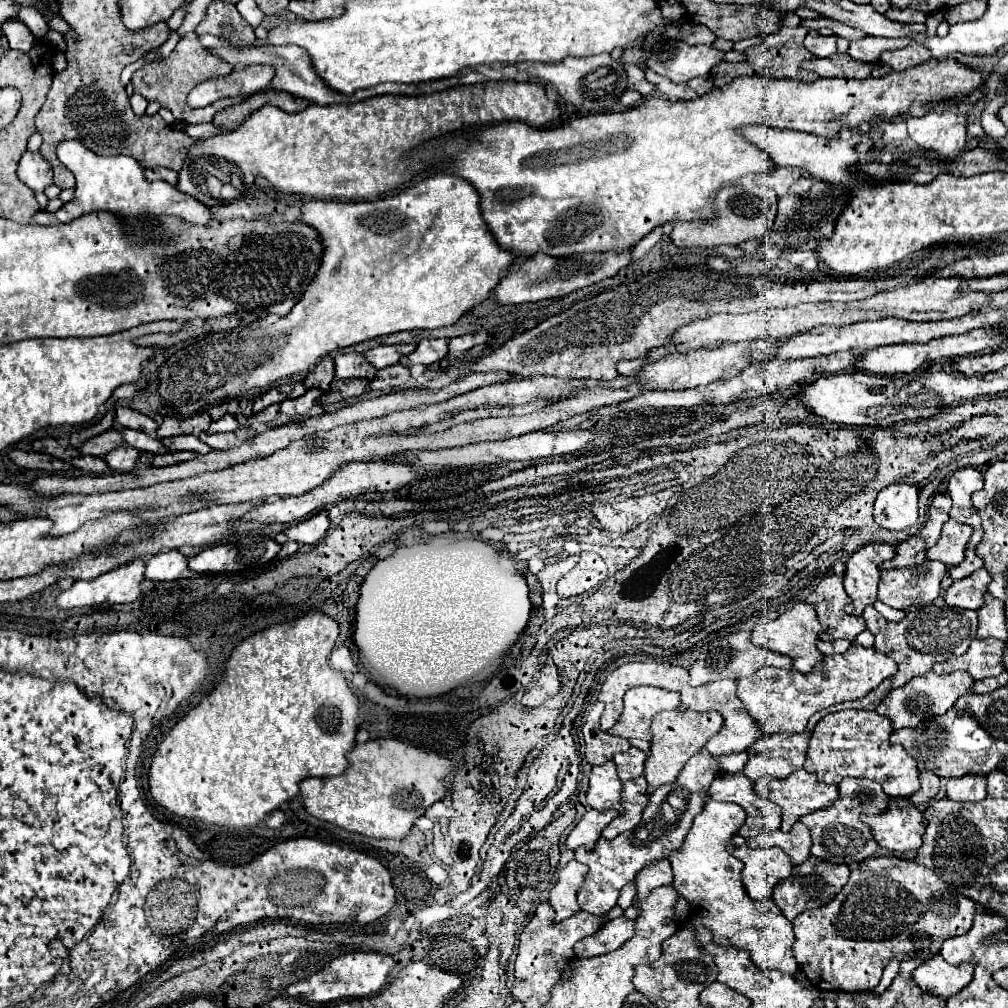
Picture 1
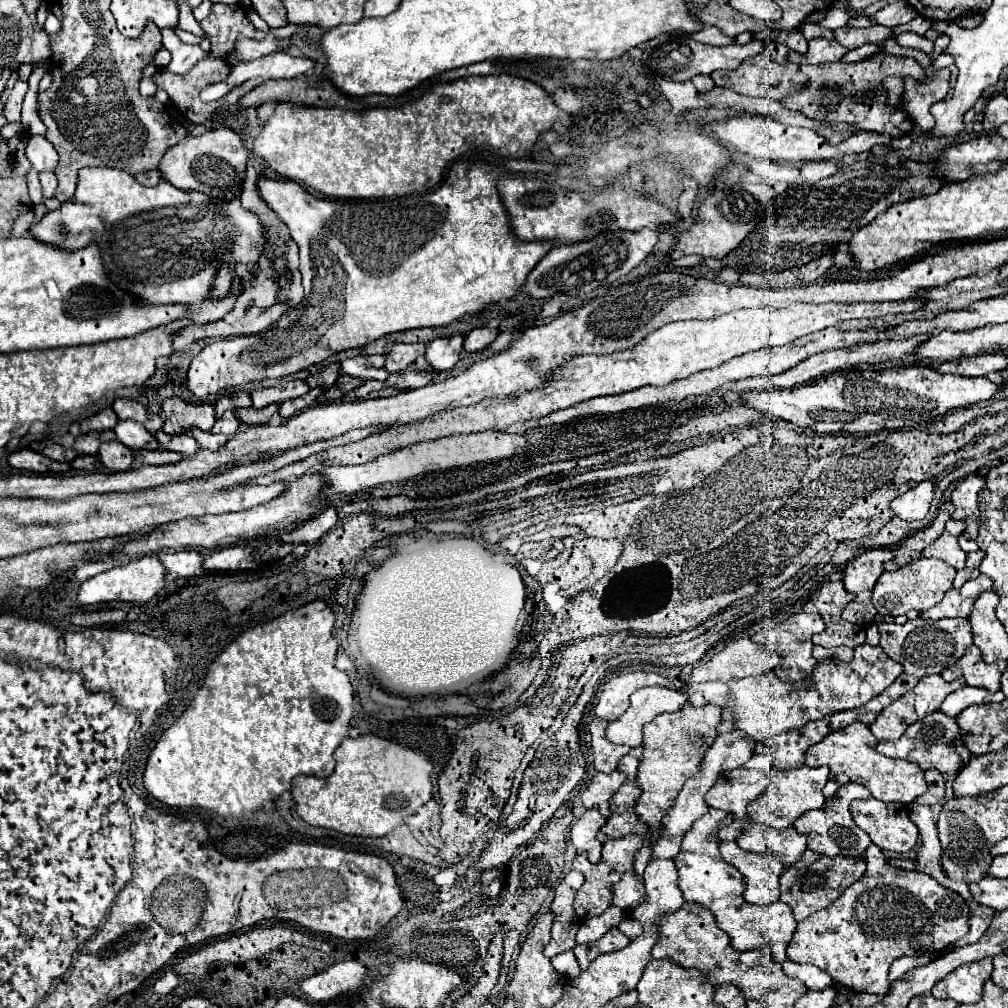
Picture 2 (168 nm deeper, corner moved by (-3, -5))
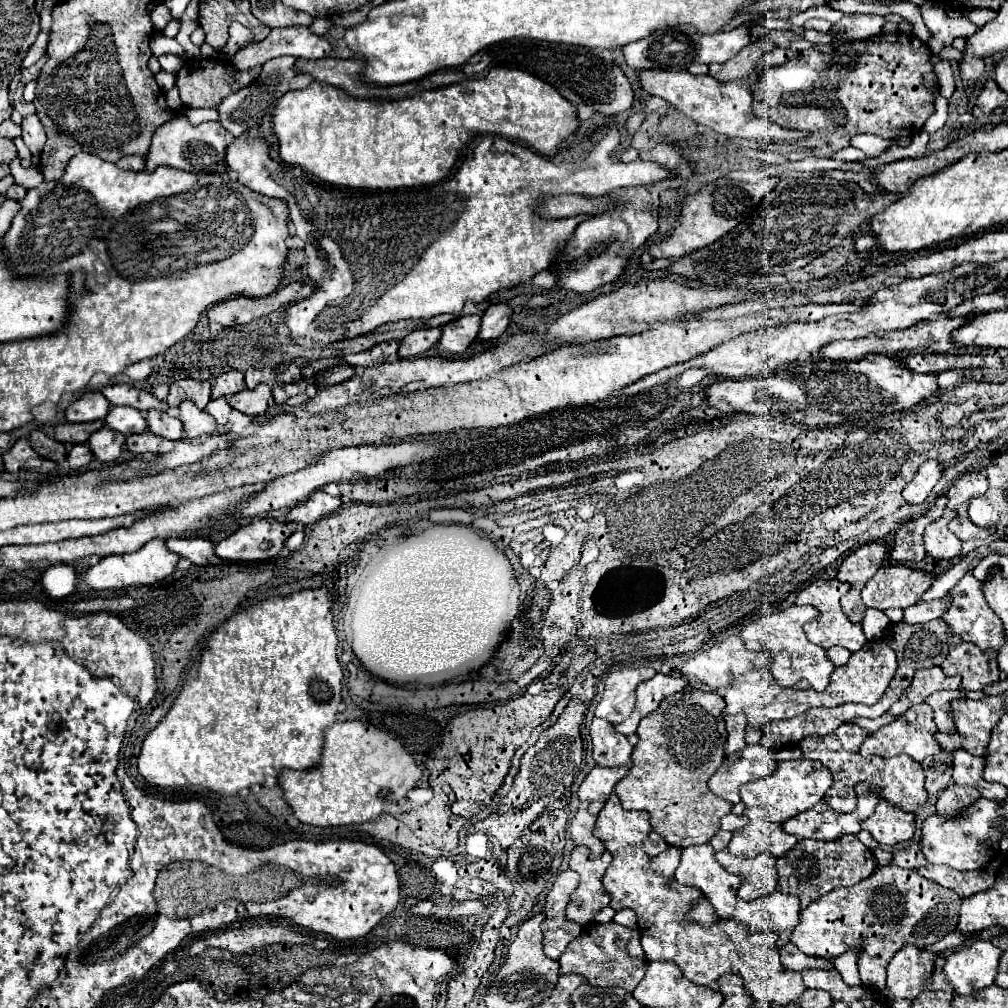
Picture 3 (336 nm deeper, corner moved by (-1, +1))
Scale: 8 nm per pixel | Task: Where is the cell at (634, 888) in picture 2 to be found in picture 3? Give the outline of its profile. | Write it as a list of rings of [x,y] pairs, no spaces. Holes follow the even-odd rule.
[[[612,794],[596,818],[594,836],[606,844],[612,854],[612,864],[608,866],[602,882],[612,894],[610,906],[614,910],[630,908],[638,916],[640,944],[648,960],[670,960],[676,962],[682,974],[694,984],[710,986],[724,974],[740,974],[744,988],[754,1000],[768,1000],[776,1004],[790,1004],[802,996],[806,990],[802,976],[784,970],[778,956],[778,934],[772,930],[750,934],[748,926],[736,920],[722,920],[714,926],[692,924],[686,920],[688,908],[696,904],[702,896],[698,888],[682,886],[674,878],[664,878],[650,868],[652,856],[644,850],[644,840],[650,834],[648,812],[626,812],[620,806],[616,794]]]

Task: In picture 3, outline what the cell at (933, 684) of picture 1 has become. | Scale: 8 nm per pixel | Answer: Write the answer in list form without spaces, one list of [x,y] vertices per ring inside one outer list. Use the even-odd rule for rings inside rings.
[[[938,666],[918,670],[912,678],[912,684],[904,690],[900,700],[890,708],[894,716],[904,714],[912,704],[922,704],[926,696],[938,690],[958,690],[960,688],[960,676],[946,676]]]

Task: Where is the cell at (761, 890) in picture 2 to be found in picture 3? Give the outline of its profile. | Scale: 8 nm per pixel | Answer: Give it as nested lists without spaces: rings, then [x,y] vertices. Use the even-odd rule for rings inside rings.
[[[728,850],[716,852],[716,860],[730,872],[742,878],[742,884],[738,888],[738,896],[742,900],[756,900],[762,896],[768,896],[778,886],[778,874],[776,874],[776,858],[768,856],[768,852],[756,856],[756,858],[736,858]]]

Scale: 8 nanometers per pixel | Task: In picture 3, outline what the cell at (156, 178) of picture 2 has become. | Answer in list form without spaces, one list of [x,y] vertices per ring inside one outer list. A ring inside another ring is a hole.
[[[124,156],[124,158],[120,158],[116,162],[116,166],[124,168],[124,170],[136,170],[136,172],[140,172],[140,170],[144,170],[144,158],[140,158],[140,156]]]

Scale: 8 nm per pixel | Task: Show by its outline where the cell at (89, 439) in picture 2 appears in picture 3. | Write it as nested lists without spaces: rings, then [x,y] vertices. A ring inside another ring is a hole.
[[[86,422],[86,424],[60,424],[54,428],[54,438],[62,444],[84,444],[92,432],[102,428],[104,422]]]

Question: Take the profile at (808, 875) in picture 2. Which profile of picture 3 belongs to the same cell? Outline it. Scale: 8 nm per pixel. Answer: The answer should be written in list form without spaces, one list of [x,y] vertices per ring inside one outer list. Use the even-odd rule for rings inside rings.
[[[842,836],[840,840],[800,840],[788,854],[778,858],[778,892],[788,892],[800,898],[806,908],[816,898],[838,886],[854,886],[876,870],[872,850],[868,850],[856,836]]]

